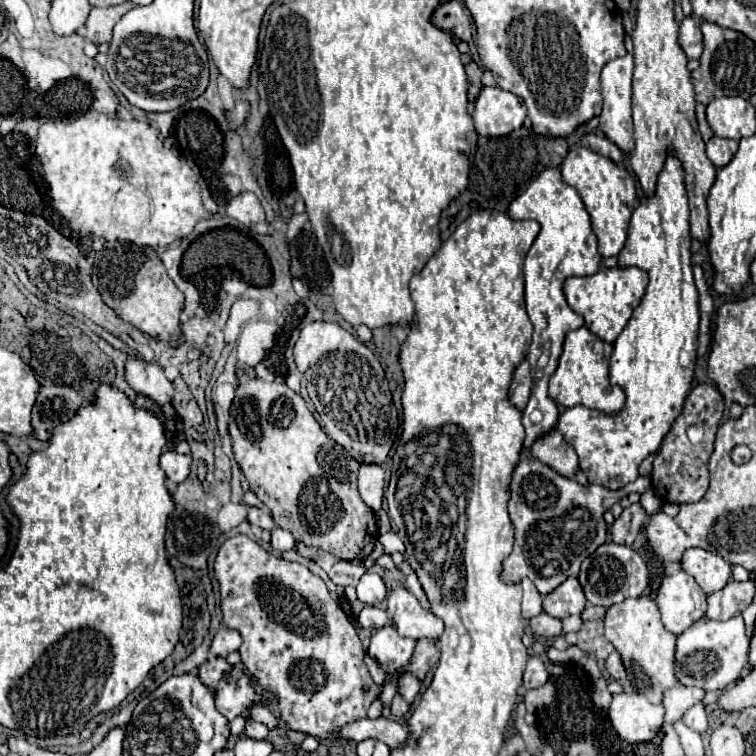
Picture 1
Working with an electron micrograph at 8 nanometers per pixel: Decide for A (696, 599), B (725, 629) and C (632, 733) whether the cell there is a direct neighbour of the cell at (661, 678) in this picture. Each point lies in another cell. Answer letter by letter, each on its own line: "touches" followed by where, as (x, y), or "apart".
A: touches (661, 618)
B: touches (675, 661)
C: touches (644, 696)

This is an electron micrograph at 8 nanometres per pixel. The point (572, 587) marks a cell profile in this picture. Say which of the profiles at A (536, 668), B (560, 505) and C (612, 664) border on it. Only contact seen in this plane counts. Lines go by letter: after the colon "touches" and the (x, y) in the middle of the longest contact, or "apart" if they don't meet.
A: apart
B: touches (559, 584)
C: apart

